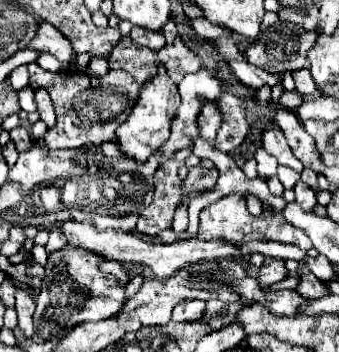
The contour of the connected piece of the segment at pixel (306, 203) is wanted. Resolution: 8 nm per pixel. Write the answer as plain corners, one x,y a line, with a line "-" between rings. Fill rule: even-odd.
303,181
295,185
295,201
301,205
303,211
313,211
317,205
317,195
311,187
307,187

